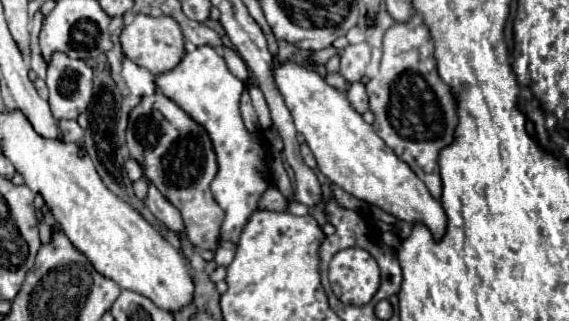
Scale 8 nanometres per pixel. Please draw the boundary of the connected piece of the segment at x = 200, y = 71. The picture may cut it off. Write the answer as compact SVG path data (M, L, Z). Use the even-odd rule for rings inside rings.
M198 46L194 52L188 52L176 68L160 74L156 78L156 84L164 96L174 100L194 122L204 126L204 130L208 132L218 160L218 174L210 184L210 192L218 206L224 210L222 240L236 244L242 226L258 208L260 196L272 184L270 152L246 130L242 122L240 96L244 84L228 70L224 58L212 46Z

